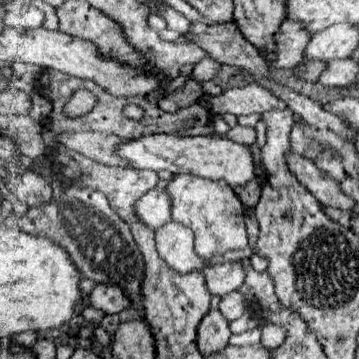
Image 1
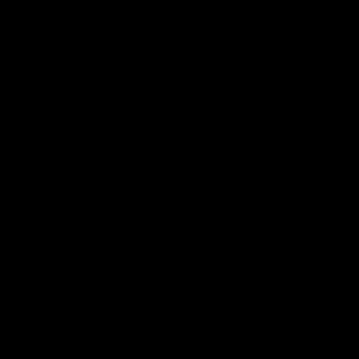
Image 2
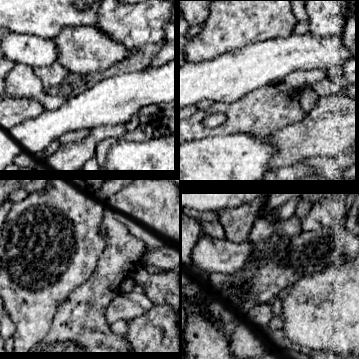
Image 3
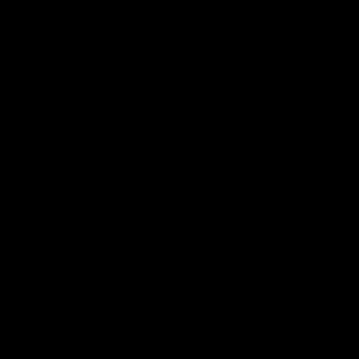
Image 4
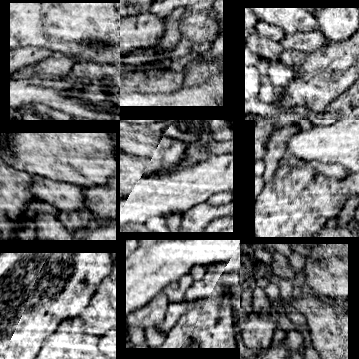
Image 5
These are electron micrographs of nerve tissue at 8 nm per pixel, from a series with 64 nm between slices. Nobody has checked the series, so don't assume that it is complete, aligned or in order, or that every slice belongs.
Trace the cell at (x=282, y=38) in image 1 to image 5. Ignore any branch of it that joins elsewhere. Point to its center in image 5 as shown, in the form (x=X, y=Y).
(x=129, y=174)

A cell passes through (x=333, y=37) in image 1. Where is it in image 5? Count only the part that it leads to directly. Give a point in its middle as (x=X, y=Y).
(x=66, y=197)

